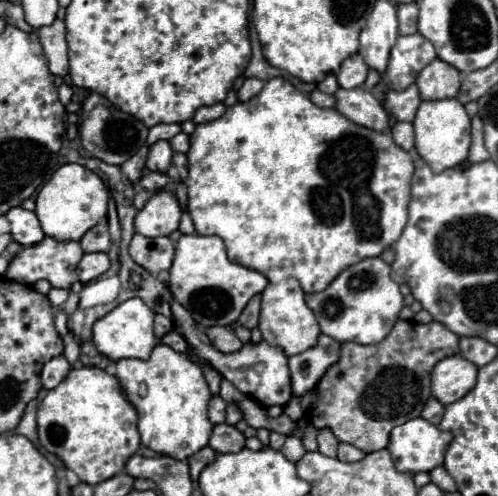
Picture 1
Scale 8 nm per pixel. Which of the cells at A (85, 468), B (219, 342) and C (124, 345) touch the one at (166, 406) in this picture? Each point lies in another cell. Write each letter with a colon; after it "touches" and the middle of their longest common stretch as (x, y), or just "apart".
A: touches (131, 405)
B: apart
C: touches (136, 357)

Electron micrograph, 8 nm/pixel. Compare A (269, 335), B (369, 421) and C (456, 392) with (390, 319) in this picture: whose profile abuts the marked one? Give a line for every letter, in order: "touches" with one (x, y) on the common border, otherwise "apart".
A: touches (313, 313)
B: touches (371, 343)
C: apart

